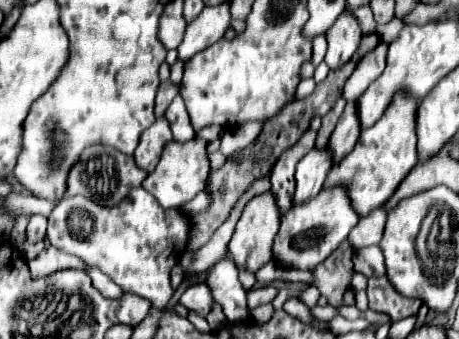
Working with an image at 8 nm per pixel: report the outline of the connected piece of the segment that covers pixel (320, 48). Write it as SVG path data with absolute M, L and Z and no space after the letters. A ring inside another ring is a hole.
M316 36L314 38L314 56L312 56L312 64L318 66L322 60L324 60L324 54L326 54L326 36Z

